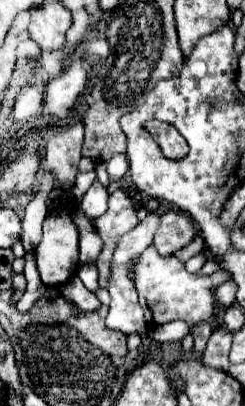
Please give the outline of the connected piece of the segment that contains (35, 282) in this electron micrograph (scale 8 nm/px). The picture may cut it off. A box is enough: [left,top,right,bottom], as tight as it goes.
[17,253,47,313]

